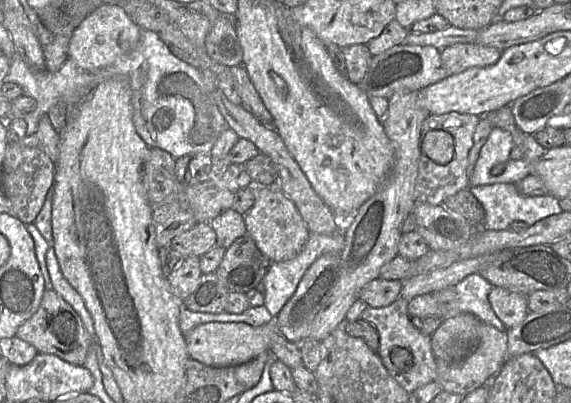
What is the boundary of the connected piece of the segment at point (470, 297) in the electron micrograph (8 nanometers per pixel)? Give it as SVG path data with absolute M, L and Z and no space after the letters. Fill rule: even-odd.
M478 273L464 277L454 286L455 301L439 303L443 304L443 320L461 313L472 313L480 321L500 331L507 331L488 302L491 288L492 285Z

